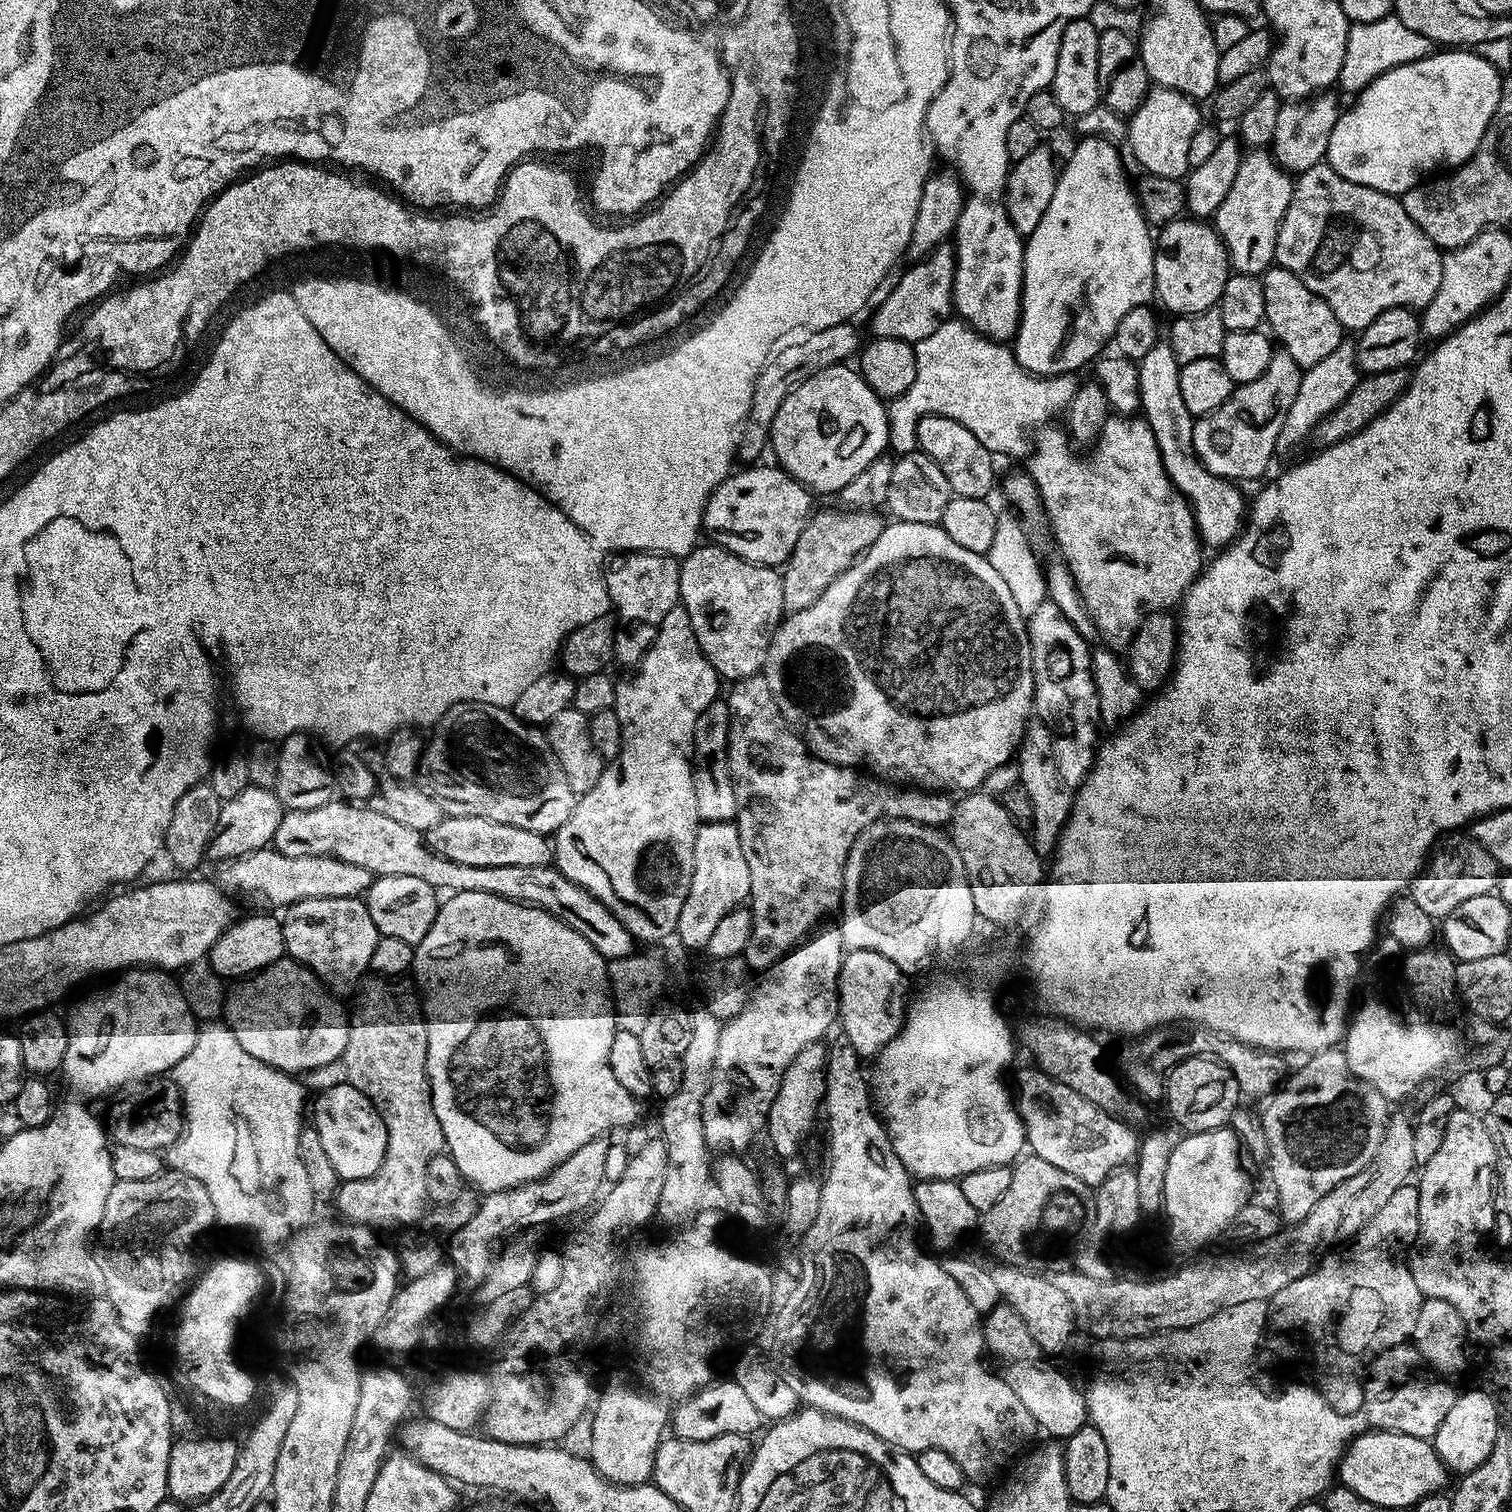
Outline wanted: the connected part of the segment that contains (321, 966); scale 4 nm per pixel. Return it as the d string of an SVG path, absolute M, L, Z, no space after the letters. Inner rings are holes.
M355 896L310 898L289 904L283 909L280 929L285 953L336 994L354 987L363 978L364 972L369 971L370 954L374 954L374 946L381 937L374 922L370 922L363 899Z

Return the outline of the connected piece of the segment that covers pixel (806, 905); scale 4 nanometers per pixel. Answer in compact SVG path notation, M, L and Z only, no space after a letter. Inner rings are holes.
M763 674L735 681L731 688L732 693L726 696L730 726L728 765L736 786L736 803L740 805L734 823L742 838L746 866L750 866L750 894L746 904L752 914L752 929L742 959L751 971L753 968L764 972L767 968L775 969L821 923L823 916L831 912L833 915L839 909L844 899L846 858L862 830L882 819L909 820L943 829L951 825L956 800L947 792L911 786L899 788L867 771L837 764L817 754L784 715Z

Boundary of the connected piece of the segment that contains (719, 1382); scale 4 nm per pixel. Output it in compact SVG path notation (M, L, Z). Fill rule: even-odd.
M735 1378L717 1379L697 1392L691 1392L679 1401L677 1408L670 1412L670 1428L681 1440L705 1440L706 1438L718 1438L722 1434L738 1434L751 1437L752 1432L761 1431L762 1417L758 1409L750 1402L746 1390L738 1386Z

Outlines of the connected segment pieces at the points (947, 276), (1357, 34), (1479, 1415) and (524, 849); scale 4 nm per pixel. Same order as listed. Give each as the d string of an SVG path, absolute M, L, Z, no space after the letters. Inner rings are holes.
M936 248L923 262L909 267L909 272L893 286L892 293L877 306L872 316L872 328L877 337L915 342L933 334L949 315L948 303L951 305L954 300L952 282L956 274L956 257L949 248Z
M1394 14L1384 16L1378 22L1352 24L1348 30L1346 58L1342 64L1339 87L1353 92L1363 91L1374 78L1398 65L1421 60L1426 55L1428 41L1424 36L1410 30Z
M1472 1388L1457 1395L1453 1408L1446 1413L1446 1418L1442 1418L1442 1426L1438 1426L1430 1443L1449 1473L1463 1474L1478 1470L1478 1466L1490 1458L1500 1438L1499 1430L1500 1412L1496 1409L1495 1398L1480 1388Z
M445 815L426 834L430 850L450 858L450 862L462 862L462 866L542 866L554 860L554 844L543 832L522 830L522 826L506 826L506 822L490 822L490 818Z

